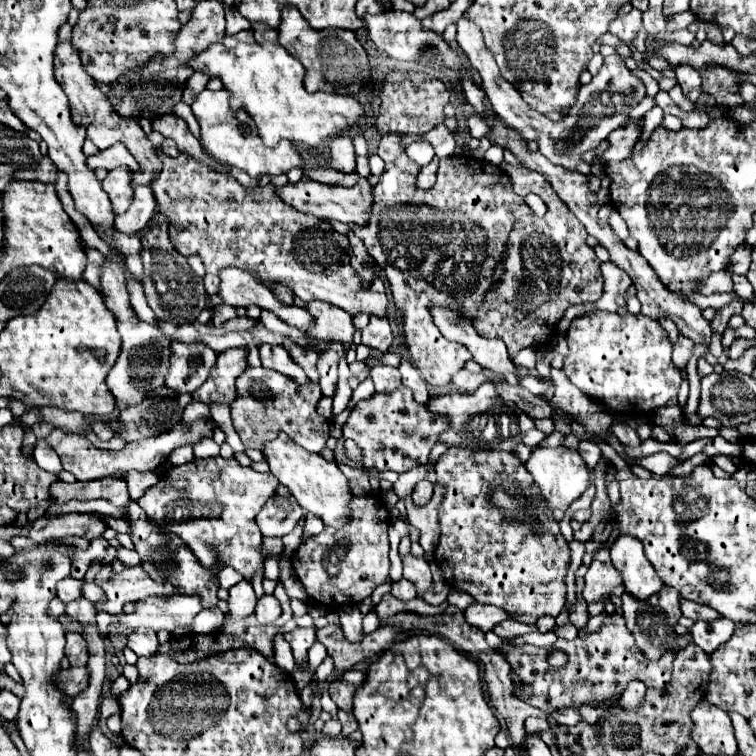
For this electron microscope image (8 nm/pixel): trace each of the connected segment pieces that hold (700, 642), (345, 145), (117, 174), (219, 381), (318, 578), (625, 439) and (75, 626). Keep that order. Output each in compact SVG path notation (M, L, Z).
M717 619L713 623L705 623L705 621L697 621L691 627L691 635L697 647L701 647L703 651L707 651L707 655L711 655L719 645L723 645L727 639L731 639L735 631L735 623L731 619Z
M335 135L335 139L329 141L327 165L339 173L355 173L355 149L349 135Z
M113 169L103 181L103 191L109 195L113 211L123 213L131 205L133 187L131 187L131 171L129 169Z
M227 349L217 355L217 363L209 371L209 379L193 393L203 403L231 403L235 399L235 379L247 369L243 349Z
M379 495L355 497L351 499L351 523L347 523L347 527L325 527L321 535L309 537L299 545L293 571L303 583L303 589L311 597L311 601L327 609L337 609L341 605L361 603L363 599L371 597L377 585L385 583L391 567L387 537L389 515L385 509L387 505Z
M613 423L613 425L611 425L611 431L613 431L613 435L615 435L623 445L629 445L629 447L639 447L639 445L641 445L635 429L629 427L629 425L625 425L625 423Z
M63 615L59 617L58 621L61 623L61 627L63 627L63 631L65 631L65 633L82 634L85 626L87 625L86 623L71 619L69 615Z

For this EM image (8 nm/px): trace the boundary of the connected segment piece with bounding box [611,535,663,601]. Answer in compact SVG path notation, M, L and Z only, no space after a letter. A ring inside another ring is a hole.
M621 535L611 547L611 563L619 571L623 585L629 595L639 601L647 601L651 595L657 595L663 587L663 581L647 561L643 545L635 537Z

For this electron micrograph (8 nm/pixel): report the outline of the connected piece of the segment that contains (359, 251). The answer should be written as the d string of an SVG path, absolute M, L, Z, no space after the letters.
M353 231L347 233L349 239L349 249L351 249L351 265L359 267L359 277L363 279L363 289L367 289L371 285L371 281L377 277L377 271L371 271L375 267L375 261L371 259L365 243L355 237Z

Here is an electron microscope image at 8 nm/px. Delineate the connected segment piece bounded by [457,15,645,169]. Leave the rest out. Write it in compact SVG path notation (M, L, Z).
M465 15L459 17L459 21L457 21L457 43L465 51L465 55L469 57L471 65L481 73L481 77L483 77L483 89L485 89L489 101L493 103L493 109L503 117L503 121L509 127L517 129L523 135L525 141L537 141L539 143L539 151L551 163L563 165L567 169L575 169L575 165L581 163L581 155L593 151L603 139L607 139L607 135L611 131L615 131L617 127L621 127L629 119L631 109L645 95L641 83L637 83L633 87L625 87L623 81L621 81L621 73L619 71L615 75L609 75L607 69L603 67L591 79L591 83L581 85L577 101L575 101L575 107L571 107L569 115L565 119L553 123L545 115L539 115L539 111L535 111L527 103L523 103L523 97L519 95L517 87L511 85L511 83L507 83L501 77L499 67L497 67L493 55L487 51L487 47L483 43L483 33Z

